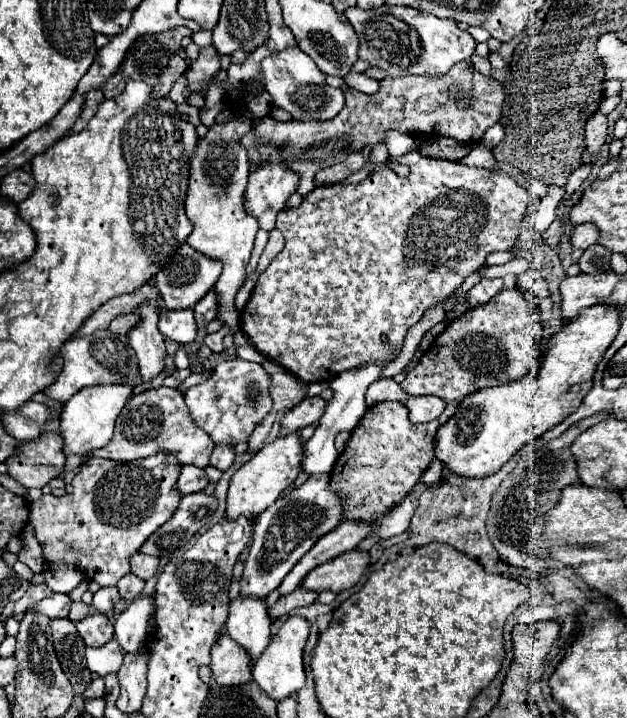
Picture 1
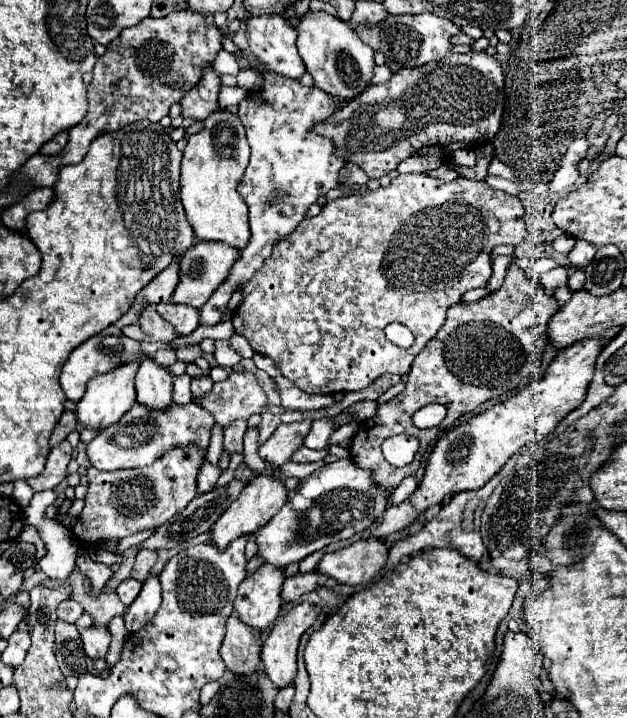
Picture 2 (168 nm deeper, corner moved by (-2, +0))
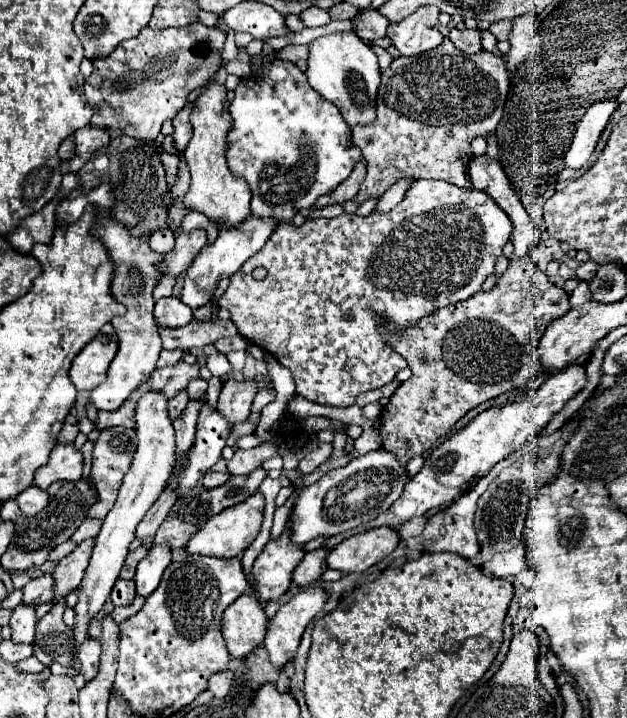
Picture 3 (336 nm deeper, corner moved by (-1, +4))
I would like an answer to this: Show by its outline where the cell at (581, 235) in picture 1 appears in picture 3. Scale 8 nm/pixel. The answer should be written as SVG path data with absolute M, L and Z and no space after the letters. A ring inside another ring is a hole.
M588 260L588 262L584 262L584 264L580 264L578 266L578 270L576 270L576 276L580 278L580 280L592 280L592 276L596 274L596 270L598 270L598 264L594 262L594 260Z

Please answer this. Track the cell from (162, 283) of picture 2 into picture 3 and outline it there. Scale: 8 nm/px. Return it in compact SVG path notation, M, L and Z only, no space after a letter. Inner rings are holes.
M196 228L190 232L180 232L176 236L176 246L172 252L162 254L162 262L156 266L158 270L158 280L162 280L164 276L172 276L178 278L194 260L194 256L202 250L202 246L206 244L206 230Z

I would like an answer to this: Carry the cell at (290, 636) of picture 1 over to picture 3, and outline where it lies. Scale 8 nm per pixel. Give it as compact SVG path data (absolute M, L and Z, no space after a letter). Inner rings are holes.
M310 586L310 588L304 588L302 592L298 592L296 596L292 596L290 602L286 602L284 606L280 606L280 610L276 612L276 616L270 620L268 632L266 632L266 638L264 638L264 646L268 650L270 662L276 668L284 668L288 662L292 662L292 658L296 654L296 648L300 644L300 638L304 634L304 628L324 608L326 598L328 596L326 596L326 592L320 586Z

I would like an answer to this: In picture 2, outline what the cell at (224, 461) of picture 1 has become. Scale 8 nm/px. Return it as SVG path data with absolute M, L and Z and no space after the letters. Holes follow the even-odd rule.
M233 422L233 426L225 428L225 440L223 446L229 454L243 450L243 436L247 430L247 422Z

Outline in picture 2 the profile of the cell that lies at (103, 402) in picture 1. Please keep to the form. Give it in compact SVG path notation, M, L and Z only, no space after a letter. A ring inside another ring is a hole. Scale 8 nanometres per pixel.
M139 354L137 358L133 358L133 362L127 362L125 366L117 366L105 374L93 378L87 384L87 392L77 404L77 422L83 428L105 430L107 426L115 424L135 404L135 374L139 370L141 360L145 360L145 354Z

